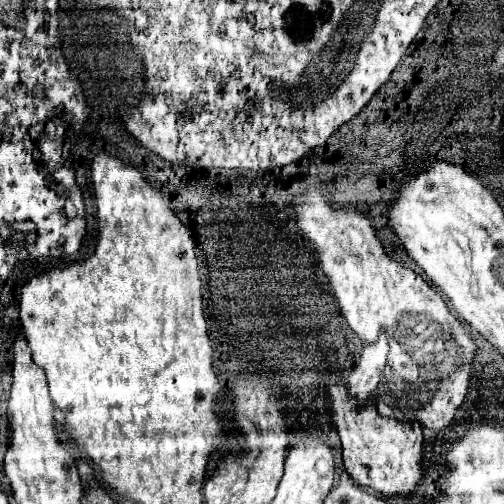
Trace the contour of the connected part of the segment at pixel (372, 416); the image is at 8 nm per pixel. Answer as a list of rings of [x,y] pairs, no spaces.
[[[328,386],[332,402],[332,422],[340,434],[344,448],[344,470],[358,486],[370,486],[384,496],[412,496],[424,478],[422,466],[422,426],[420,422],[398,422],[382,418],[376,406],[368,402],[364,408],[356,408],[348,398],[344,386]]]

